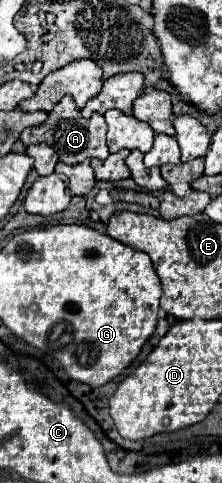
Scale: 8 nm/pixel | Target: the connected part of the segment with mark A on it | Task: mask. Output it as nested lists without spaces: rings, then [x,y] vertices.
[[[62,99],[50,113],[48,113],[48,119],[40,125],[40,127],[32,127],[32,129],[26,129],[20,139],[24,145],[30,145],[30,143],[46,143],[50,145],[62,163],[70,163],[70,165],[76,165],[76,163],[82,163],[86,159],[106,159],[108,157],[108,145],[106,145],[106,121],[102,115],[92,115],[92,119],[84,119],[80,115],[80,111],[76,111],[76,105],[72,103],[72,99]]]

